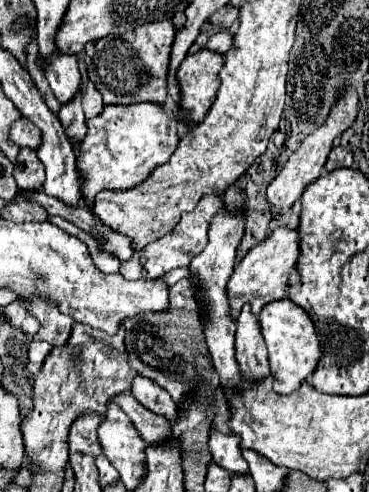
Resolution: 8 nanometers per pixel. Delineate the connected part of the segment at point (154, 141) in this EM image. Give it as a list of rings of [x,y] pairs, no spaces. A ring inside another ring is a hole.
[[[105,105],[101,115],[87,121],[87,135],[77,153],[77,171],[83,177],[81,193],[87,207],[103,189],[131,189],[145,181],[157,165],[171,159],[177,143],[177,115],[171,105]]]

